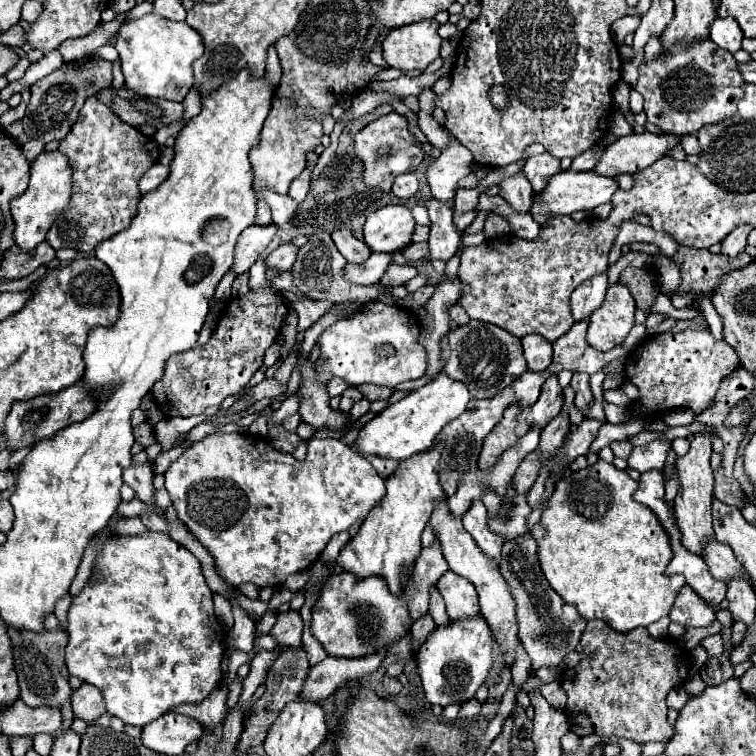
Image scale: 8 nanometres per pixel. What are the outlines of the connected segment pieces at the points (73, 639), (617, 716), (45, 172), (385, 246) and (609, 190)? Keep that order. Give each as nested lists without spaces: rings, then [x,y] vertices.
[[[144,532],[140,536],[108,536],[104,540],[102,550],[96,556],[96,566],[98,570],[94,570],[94,574],[90,576],[90,580],[86,582],[86,586],[82,588],[82,592],[78,596],[72,598],[72,606],[68,610],[68,646],[66,646],[66,668],[70,672],[70,676],[80,678],[82,682],[88,682],[92,686],[96,686],[106,702],[106,710],[120,718],[126,724],[132,726],[146,726],[148,722],[160,718],[162,714],[166,714],[168,710],[172,710],[178,704],[186,704],[186,702],[200,702],[204,700],[204,696],[208,696],[222,680],[222,658],[224,658],[224,630],[222,626],[216,622],[214,610],[212,610],[212,592],[204,582],[204,576],[200,572],[200,562],[196,560],[194,554],[190,554],[184,546],[180,546],[178,542],[174,542],[168,534],[162,532]]]
[[[588,620],[580,644],[586,652],[586,658],[582,658],[578,666],[562,672],[562,688],[568,696],[564,712],[568,716],[590,718],[598,736],[622,736],[640,744],[670,740],[674,736],[674,728],[666,720],[666,696],[676,684],[682,684],[688,678],[692,666],[690,652],[674,638],[652,638],[646,628],[622,634],[600,620]]]
[[[42,152],[36,162],[30,164],[30,184],[28,188],[10,202],[10,214],[14,218],[14,242],[22,252],[34,250],[50,230],[52,222],[64,212],[70,200],[72,188],[72,168],[68,160],[56,152]]]
[[[406,204],[384,206],[372,212],[364,224],[364,242],[372,252],[398,252],[412,242],[414,218]]]
[[[564,170],[558,172],[556,176],[552,176],[548,180],[548,186],[536,196],[536,204],[532,206],[530,214],[534,216],[534,220],[538,224],[542,224],[546,220],[546,216],[554,214],[572,214],[576,210],[594,210],[600,204],[610,202],[612,194],[618,190],[618,182],[616,178],[602,178],[596,172],[572,172],[572,170]]]

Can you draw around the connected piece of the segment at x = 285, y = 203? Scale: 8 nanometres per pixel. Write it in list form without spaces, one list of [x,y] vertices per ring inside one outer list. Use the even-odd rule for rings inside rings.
[[[256,190],[258,200],[264,200],[272,210],[272,220],[276,226],[282,226],[298,208],[298,202],[294,202],[290,196],[274,194],[272,190]]]

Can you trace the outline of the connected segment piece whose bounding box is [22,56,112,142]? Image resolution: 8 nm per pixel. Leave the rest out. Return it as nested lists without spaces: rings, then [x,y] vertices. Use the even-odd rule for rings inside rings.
[[[92,56],[70,64],[62,64],[58,70],[30,86],[32,98],[26,108],[26,116],[22,118],[24,134],[28,136],[28,140],[62,140],[70,132],[72,124],[78,120],[78,112],[84,100],[108,86],[112,86],[112,62],[108,60]]]

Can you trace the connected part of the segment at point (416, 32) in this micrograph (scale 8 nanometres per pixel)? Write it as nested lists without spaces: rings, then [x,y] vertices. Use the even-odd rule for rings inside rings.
[[[422,20],[390,30],[382,42],[386,64],[402,72],[414,68],[424,70],[440,56],[442,38],[438,36],[438,26],[436,20]]]

